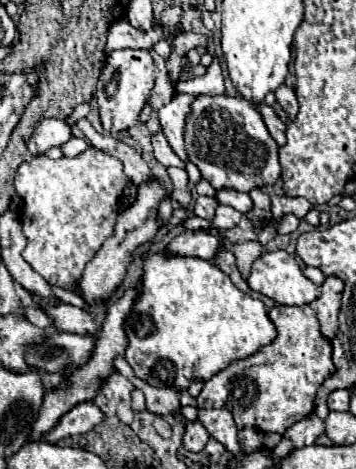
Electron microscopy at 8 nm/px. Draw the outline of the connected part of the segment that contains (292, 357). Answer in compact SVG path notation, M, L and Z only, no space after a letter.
M277 304L269 310L269 320L277 328L277 338L209 378L197 396L197 408L227 408L233 412L239 430L251 426L261 432L283 434L289 426L313 412L315 392L335 366L331 362L331 342L321 336L317 316L309 304Z

